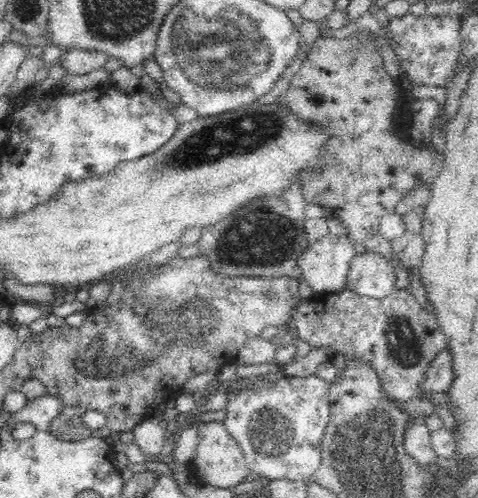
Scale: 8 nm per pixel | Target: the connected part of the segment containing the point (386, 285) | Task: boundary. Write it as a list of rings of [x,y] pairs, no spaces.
[[[356,253],[350,263],[345,288],[373,299],[383,299],[394,289],[398,279],[394,264],[380,253]]]

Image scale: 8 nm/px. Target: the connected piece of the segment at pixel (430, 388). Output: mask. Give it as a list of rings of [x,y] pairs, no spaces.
[[[446,348],[440,351],[426,368],[426,380],[420,382],[424,398],[428,398],[430,393],[446,393],[446,390],[452,386],[452,380],[454,380],[452,353]]]

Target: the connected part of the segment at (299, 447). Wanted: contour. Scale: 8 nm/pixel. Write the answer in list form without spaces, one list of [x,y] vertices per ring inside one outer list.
[[[283,374],[283,377],[270,381],[258,379],[252,387],[240,389],[228,396],[226,431],[236,440],[243,451],[247,467],[260,482],[280,480],[311,479],[322,460],[322,440],[329,424],[331,410],[328,404],[328,390],[331,383],[316,374],[298,377]]]

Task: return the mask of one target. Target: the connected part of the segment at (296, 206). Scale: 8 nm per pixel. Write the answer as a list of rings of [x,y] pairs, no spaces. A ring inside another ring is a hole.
[[[298,180],[279,195],[251,200],[252,204],[248,204],[248,206],[244,204],[244,208],[240,208],[236,214],[232,214],[232,216],[228,216],[225,220],[212,226],[204,227],[198,241],[199,254],[208,257],[212,271],[230,276],[300,279],[303,272],[297,265],[297,260],[309,244],[305,235],[305,220],[307,219],[305,212],[308,203],[303,197],[302,185]]]

